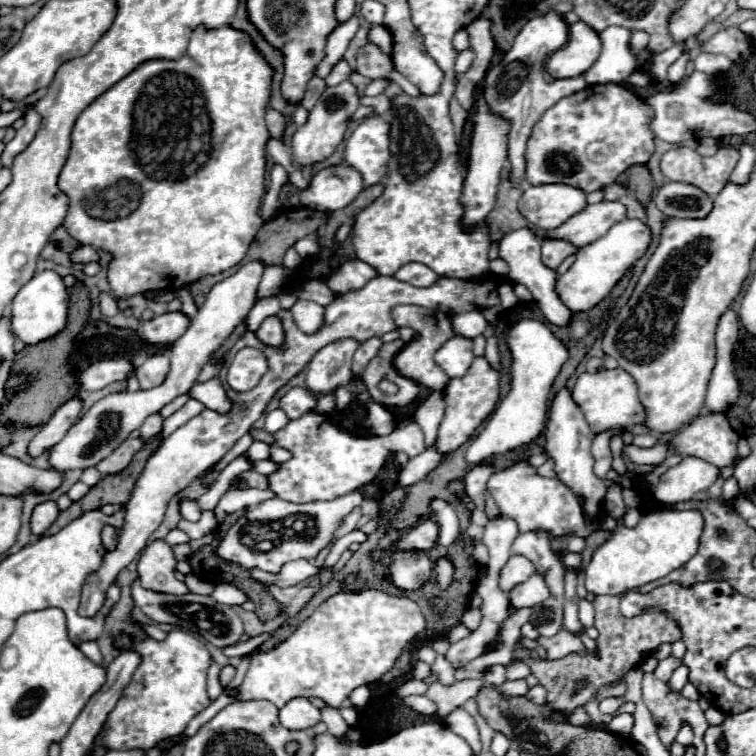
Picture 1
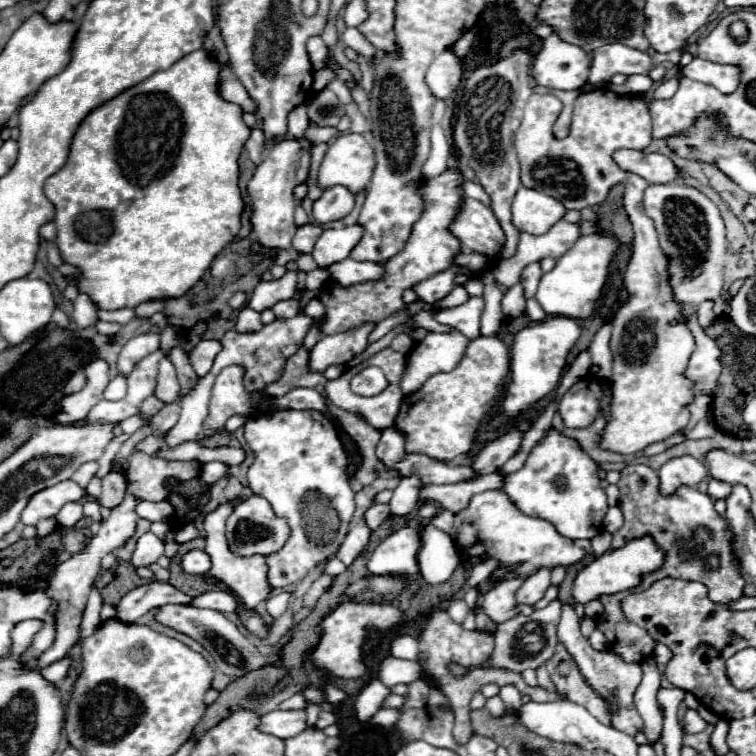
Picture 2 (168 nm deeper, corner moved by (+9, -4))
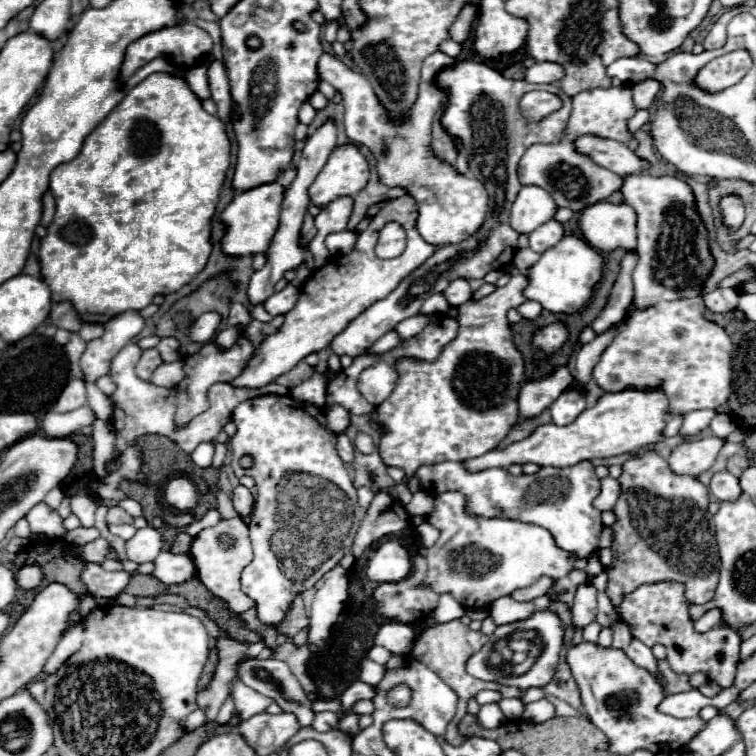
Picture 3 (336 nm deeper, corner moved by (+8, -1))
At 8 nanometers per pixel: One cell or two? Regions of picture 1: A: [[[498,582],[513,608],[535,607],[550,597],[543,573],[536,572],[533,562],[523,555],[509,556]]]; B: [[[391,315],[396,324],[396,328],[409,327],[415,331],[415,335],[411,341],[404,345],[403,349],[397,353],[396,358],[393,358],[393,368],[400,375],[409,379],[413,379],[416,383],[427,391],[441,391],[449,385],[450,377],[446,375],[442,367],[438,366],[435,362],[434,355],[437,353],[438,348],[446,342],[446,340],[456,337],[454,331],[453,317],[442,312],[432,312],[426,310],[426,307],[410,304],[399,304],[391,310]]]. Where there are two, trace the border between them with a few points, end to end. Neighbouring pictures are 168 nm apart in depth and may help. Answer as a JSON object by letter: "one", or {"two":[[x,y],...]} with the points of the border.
{"A":{"two":[[536,572],[533,572],[522,582],[519,582],[508,594]]},"B":"one"}

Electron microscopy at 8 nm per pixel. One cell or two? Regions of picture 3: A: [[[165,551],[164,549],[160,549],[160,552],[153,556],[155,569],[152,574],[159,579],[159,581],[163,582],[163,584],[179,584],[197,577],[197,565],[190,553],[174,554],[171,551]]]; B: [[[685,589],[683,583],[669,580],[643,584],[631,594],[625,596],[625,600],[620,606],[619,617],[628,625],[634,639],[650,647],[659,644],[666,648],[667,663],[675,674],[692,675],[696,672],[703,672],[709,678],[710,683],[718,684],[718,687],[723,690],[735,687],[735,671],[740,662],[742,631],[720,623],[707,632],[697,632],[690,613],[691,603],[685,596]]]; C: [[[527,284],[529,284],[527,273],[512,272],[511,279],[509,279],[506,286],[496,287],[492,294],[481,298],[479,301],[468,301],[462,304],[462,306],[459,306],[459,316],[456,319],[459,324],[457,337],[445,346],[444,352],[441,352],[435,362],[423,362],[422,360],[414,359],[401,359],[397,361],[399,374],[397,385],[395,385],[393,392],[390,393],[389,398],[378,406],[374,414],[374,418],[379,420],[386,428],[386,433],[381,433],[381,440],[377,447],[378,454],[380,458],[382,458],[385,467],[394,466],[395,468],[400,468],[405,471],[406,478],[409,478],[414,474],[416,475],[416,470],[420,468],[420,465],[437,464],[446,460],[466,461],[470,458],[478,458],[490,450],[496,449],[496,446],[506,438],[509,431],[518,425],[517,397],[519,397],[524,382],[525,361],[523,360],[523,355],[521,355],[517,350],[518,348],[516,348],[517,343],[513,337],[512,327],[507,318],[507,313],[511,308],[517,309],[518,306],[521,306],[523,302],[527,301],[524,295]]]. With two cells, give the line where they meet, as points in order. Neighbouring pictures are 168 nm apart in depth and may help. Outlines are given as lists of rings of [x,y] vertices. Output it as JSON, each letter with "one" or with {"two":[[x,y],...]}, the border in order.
{"A":"one","B":"one","C":"one"}

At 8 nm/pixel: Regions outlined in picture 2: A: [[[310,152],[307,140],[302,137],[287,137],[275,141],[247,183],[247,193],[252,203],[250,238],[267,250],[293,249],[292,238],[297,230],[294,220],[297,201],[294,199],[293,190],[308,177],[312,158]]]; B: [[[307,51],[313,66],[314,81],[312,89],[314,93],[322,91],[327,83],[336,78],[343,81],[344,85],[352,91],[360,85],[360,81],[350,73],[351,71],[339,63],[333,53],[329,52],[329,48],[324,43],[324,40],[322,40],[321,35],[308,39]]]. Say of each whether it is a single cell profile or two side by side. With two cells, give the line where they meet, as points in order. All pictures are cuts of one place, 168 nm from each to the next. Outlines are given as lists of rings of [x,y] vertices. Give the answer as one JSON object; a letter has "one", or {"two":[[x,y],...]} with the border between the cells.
{"A":"one","B":{"two":[[313,72],[326,67],[337,77]]}}

